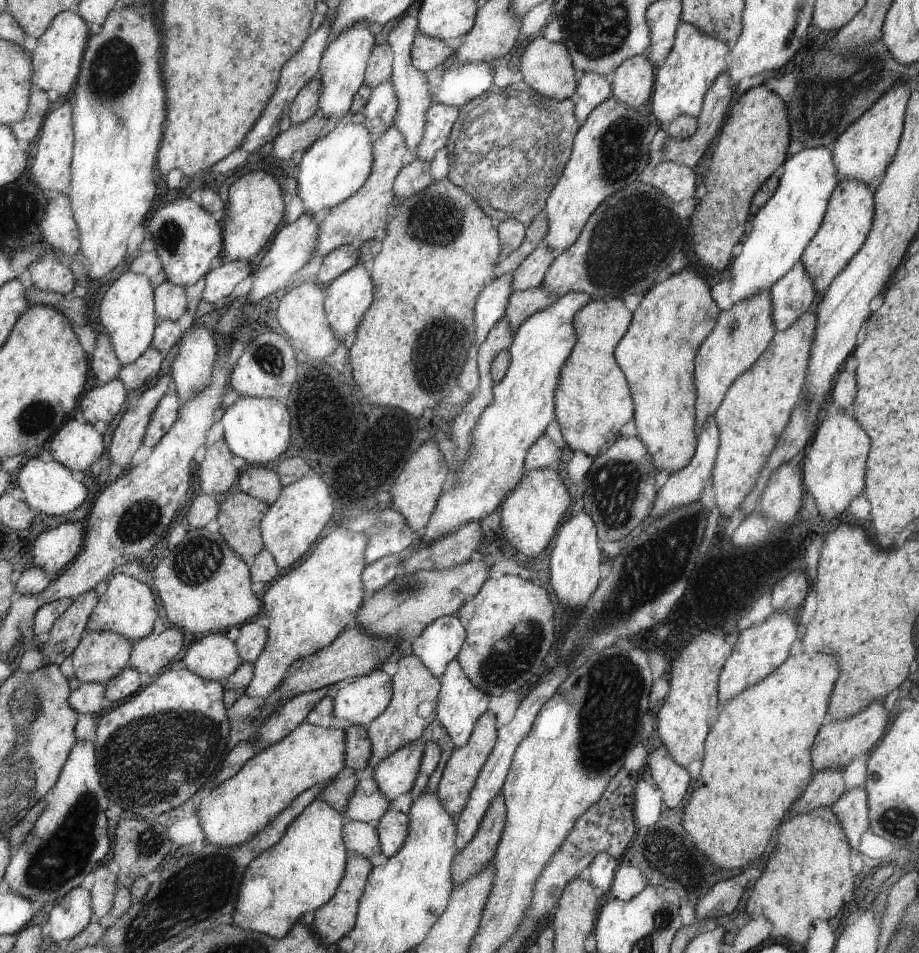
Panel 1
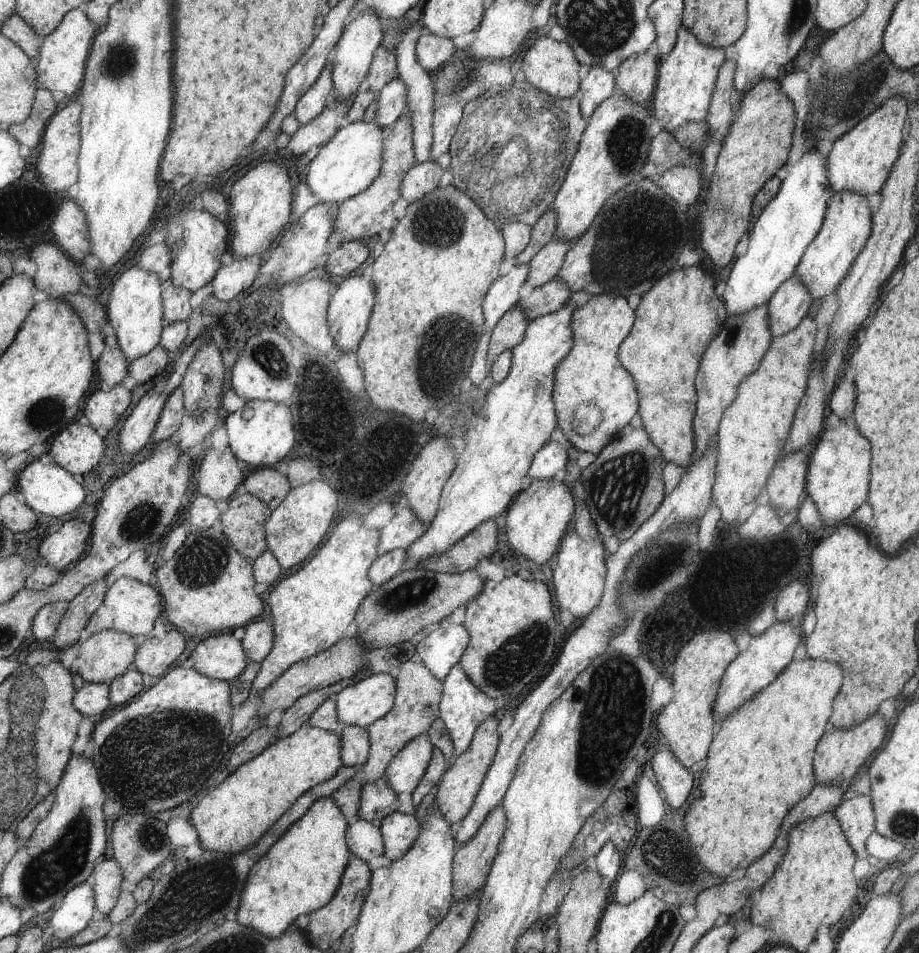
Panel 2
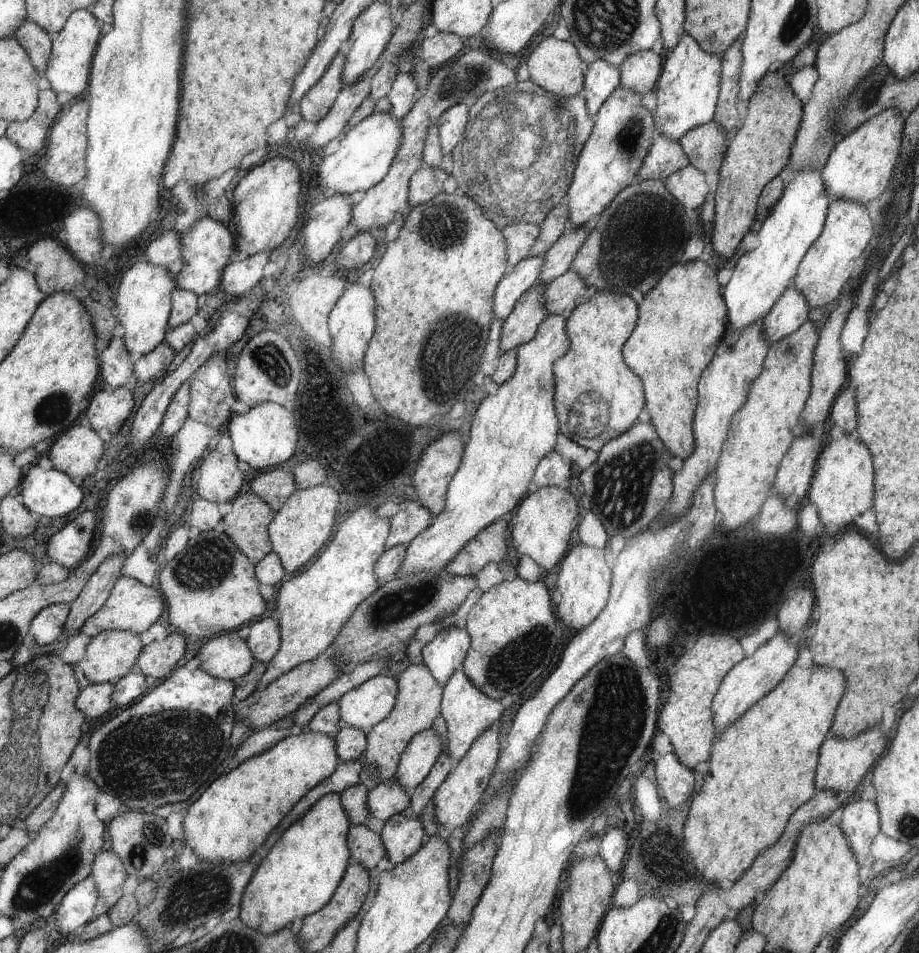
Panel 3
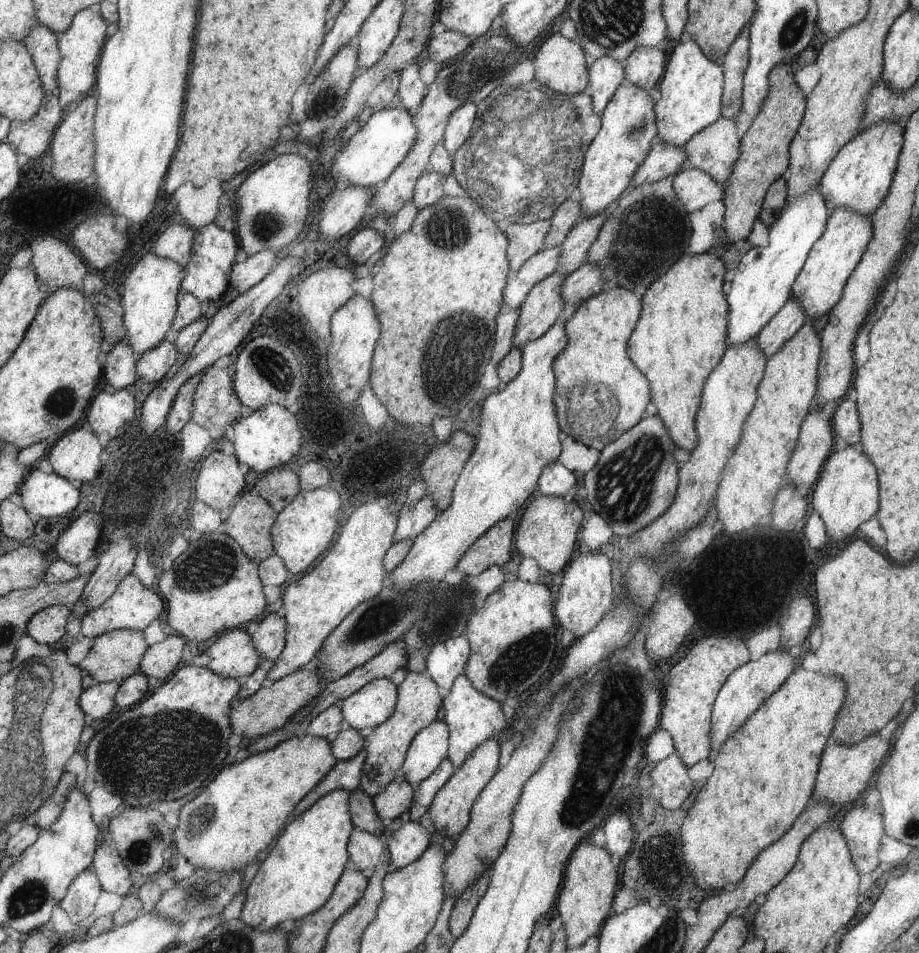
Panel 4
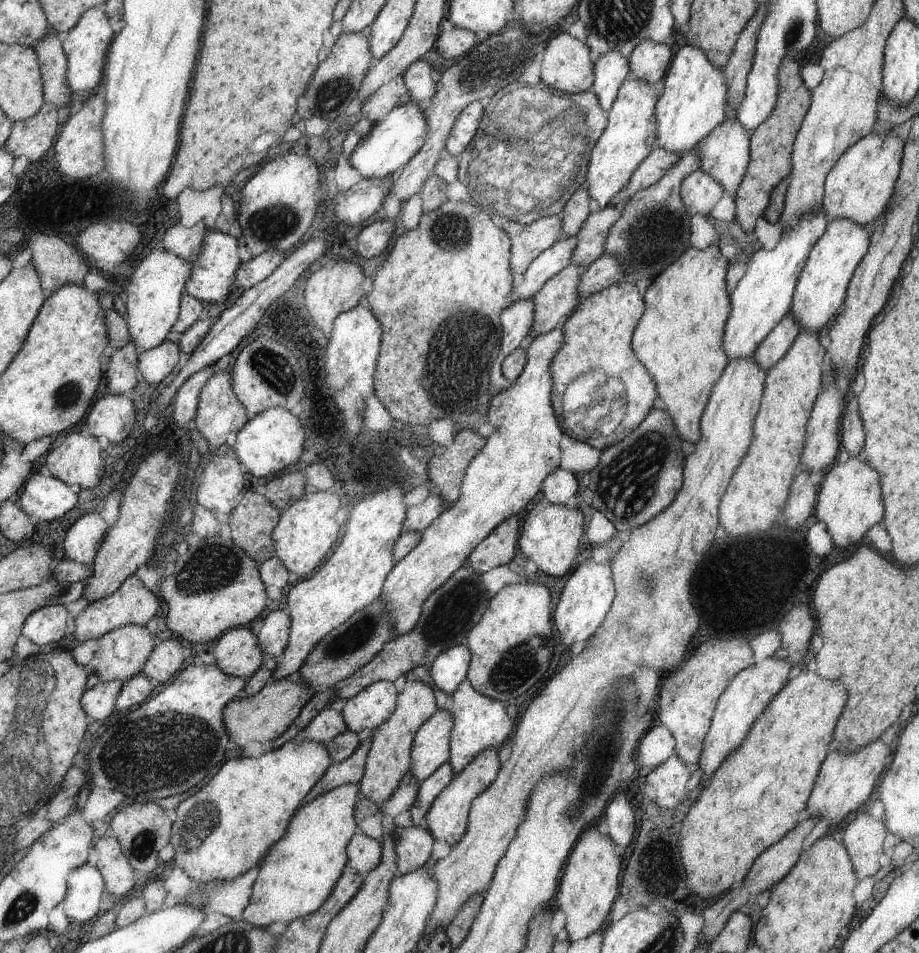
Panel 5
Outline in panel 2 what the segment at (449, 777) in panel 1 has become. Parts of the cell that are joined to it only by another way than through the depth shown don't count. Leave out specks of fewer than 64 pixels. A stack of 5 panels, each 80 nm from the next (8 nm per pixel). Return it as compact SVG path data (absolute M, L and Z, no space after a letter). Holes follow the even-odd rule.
M490 716L485 723L482 723L473 737L473 743L466 752L453 760L452 768L448 768L438 784L438 794L435 798L435 806L441 810L442 818L448 820L450 824L460 826L462 820L473 809L476 803L478 792L481 791L481 785L485 781L486 772L489 772L490 764L493 764L494 756L497 755L497 748L500 746L501 736L497 730L499 720L496 716Z

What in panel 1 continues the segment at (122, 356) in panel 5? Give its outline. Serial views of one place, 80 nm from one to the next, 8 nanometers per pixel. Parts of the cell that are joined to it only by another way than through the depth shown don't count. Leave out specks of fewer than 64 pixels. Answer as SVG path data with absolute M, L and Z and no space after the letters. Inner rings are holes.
M106 331L100 332L98 340L96 340L96 348L90 354L90 372L94 374L92 385L104 385L108 380L117 378L116 374L120 372L120 368L122 368L122 364L114 354L110 336Z

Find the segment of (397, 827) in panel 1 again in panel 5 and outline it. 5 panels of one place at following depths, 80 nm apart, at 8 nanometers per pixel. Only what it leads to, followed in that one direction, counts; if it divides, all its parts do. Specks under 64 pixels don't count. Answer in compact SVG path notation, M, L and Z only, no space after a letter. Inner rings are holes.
M418 825L410 828L394 826L394 852L397 852L397 871L400 875L414 872L416 868L422 868L428 860L431 860L432 848L435 839L428 830L418 828Z

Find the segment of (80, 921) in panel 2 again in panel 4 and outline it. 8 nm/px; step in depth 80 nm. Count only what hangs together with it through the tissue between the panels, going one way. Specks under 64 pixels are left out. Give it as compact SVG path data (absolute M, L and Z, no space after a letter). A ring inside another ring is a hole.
M88 869L71 882L66 898L62 900L60 906L68 914L71 922L82 920L82 916L89 920L90 910L96 904L94 896L98 896L100 892L102 892L100 878Z

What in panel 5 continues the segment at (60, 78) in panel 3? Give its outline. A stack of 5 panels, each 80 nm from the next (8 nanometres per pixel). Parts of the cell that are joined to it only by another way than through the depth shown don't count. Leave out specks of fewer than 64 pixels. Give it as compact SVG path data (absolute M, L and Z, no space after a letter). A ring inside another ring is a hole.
M103 7L90 8L70 32L59 34L62 48L66 54L66 82L71 92L86 92L94 90L104 75L106 65L106 52L114 39L114 32L110 28L110 20L103 11Z

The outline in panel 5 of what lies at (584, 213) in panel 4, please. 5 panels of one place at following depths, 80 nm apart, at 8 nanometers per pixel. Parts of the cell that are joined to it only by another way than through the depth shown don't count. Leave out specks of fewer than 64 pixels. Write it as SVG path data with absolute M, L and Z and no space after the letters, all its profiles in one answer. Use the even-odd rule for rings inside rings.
M630 76L614 100L613 108L607 113L609 125L598 138L590 154L589 172L586 174L586 183L580 191L574 192L573 197L560 212L562 216L562 239L575 236L584 225L584 220L590 213L592 200L598 202L601 209L611 204L611 200L626 187L631 176L639 165L657 147L657 123L655 118L655 105L661 92L655 87L650 88L644 80Z

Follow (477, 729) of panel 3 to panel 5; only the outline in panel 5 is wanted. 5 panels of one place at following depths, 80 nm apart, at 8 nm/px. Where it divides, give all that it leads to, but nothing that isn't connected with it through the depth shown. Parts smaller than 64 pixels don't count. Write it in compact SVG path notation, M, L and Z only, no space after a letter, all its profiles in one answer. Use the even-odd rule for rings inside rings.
M464 678L458 688L452 694L452 707L448 712L453 716L452 743L449 748L449 764L454 770L453 774L458 776L472 760L486 750L486 748L496 748L512 736L514 730L514 720L506 712L506 703L496 702L490 697L486 697L479 690L473 688L471 683Z

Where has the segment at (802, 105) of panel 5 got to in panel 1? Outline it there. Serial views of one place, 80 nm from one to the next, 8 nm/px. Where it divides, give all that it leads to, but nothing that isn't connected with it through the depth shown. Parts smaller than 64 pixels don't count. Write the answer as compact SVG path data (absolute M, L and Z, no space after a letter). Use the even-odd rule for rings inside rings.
M763 84L742 94L730 108L726 124L720 130L718 143L712 155L710 168L704 172L704 186L708 189L704 198L697 201L696 209L688 219L688 232L694 241L694 252L698 259L718 273L730 266L732 250L746 232L746 222L753 218L762 206L774 196L781 176L775 171L787 160L789 148L790 122L788 122L788 106L786 102L774 94L770 88Z

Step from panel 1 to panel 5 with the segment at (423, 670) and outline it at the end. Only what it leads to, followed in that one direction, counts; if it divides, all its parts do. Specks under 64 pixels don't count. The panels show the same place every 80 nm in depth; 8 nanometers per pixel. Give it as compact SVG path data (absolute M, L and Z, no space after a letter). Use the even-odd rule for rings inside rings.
M406 680L406 688L398 700L397 711L385 724L374 730L368 759L365 763L364 778L360 780L360 798L372 800L378 807L390 800L398 784L410 771L410 752L413 749L414 736L421 730L422 724L438 712L434 688L423 682Z

